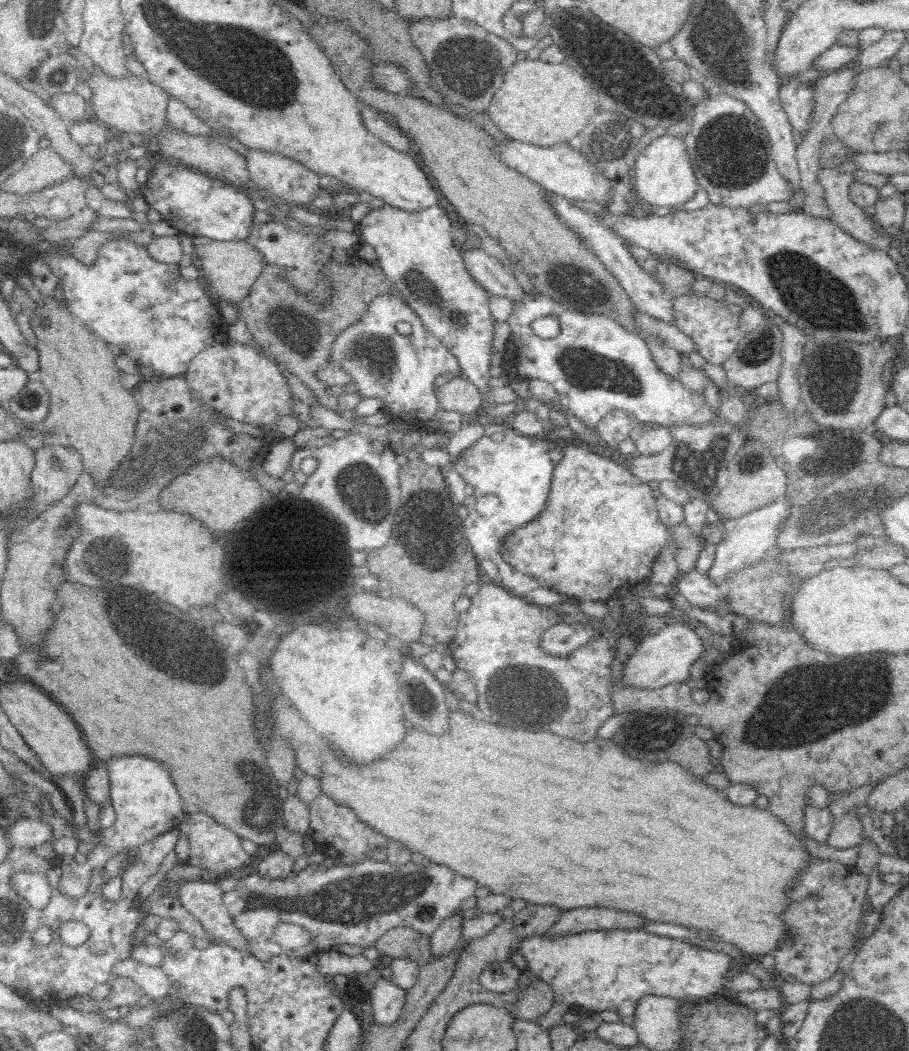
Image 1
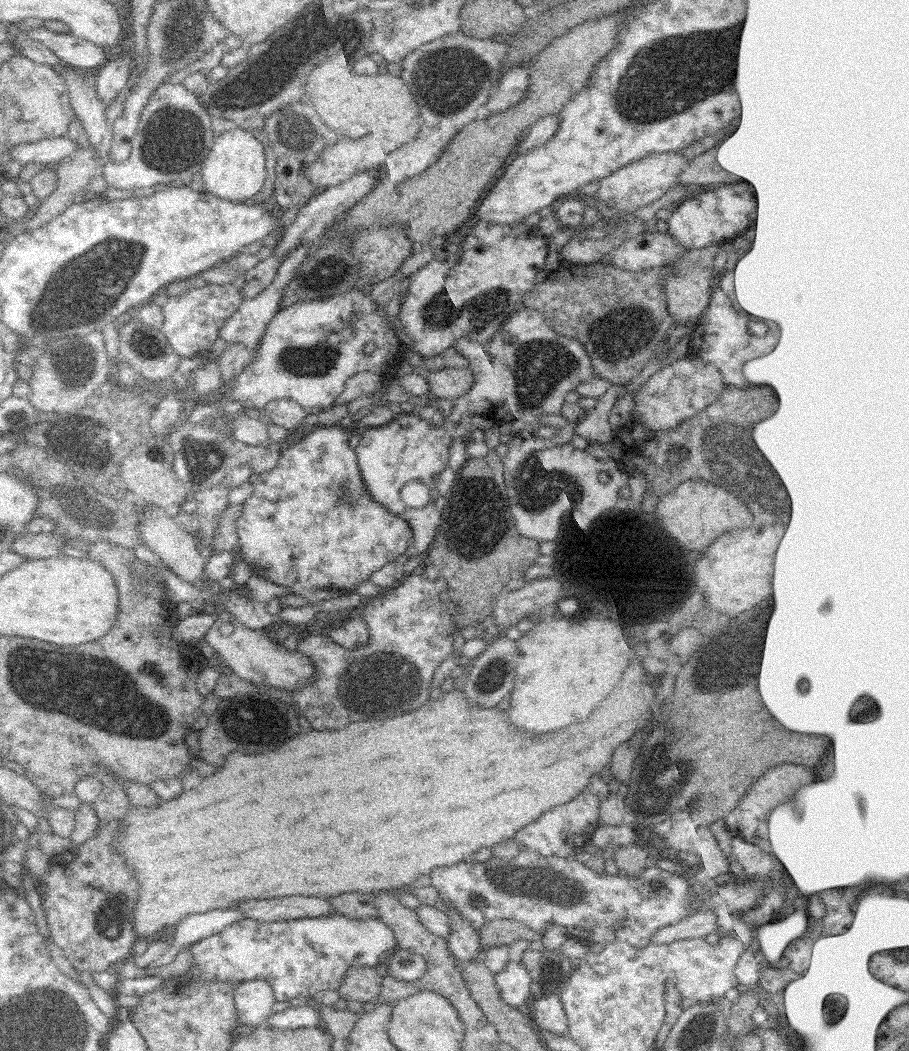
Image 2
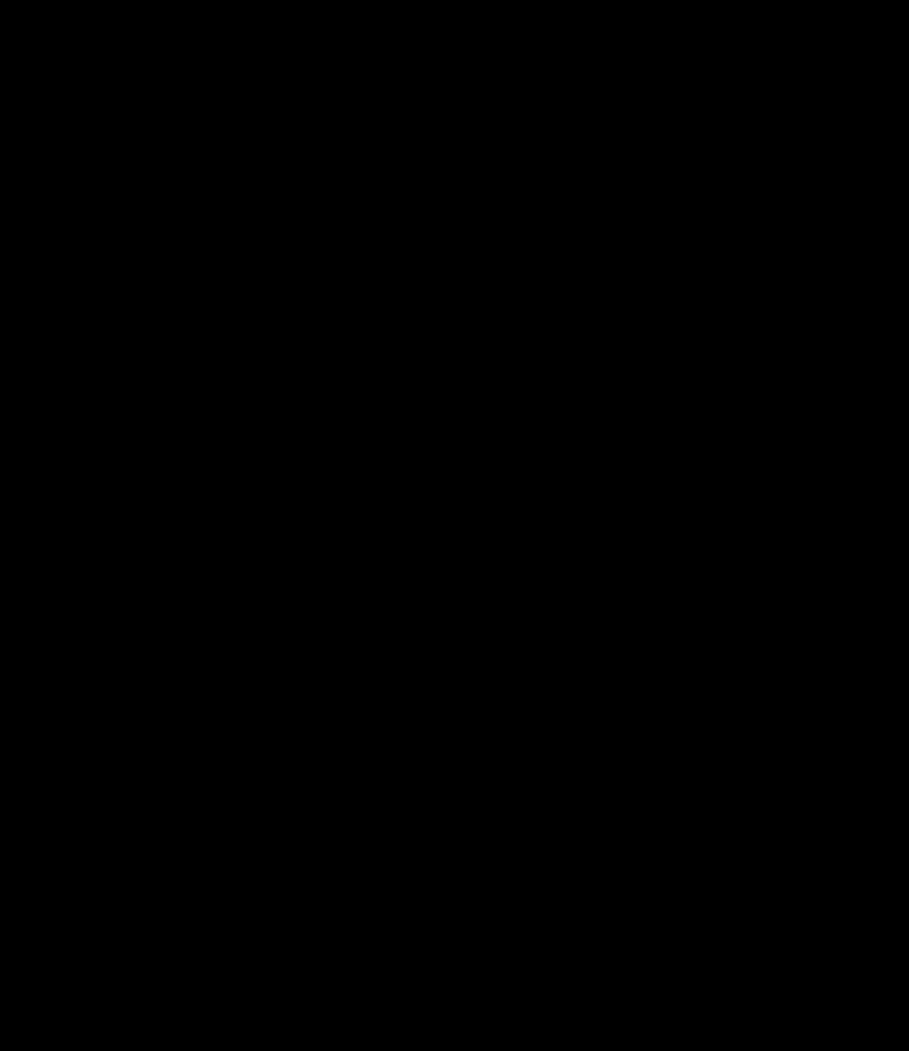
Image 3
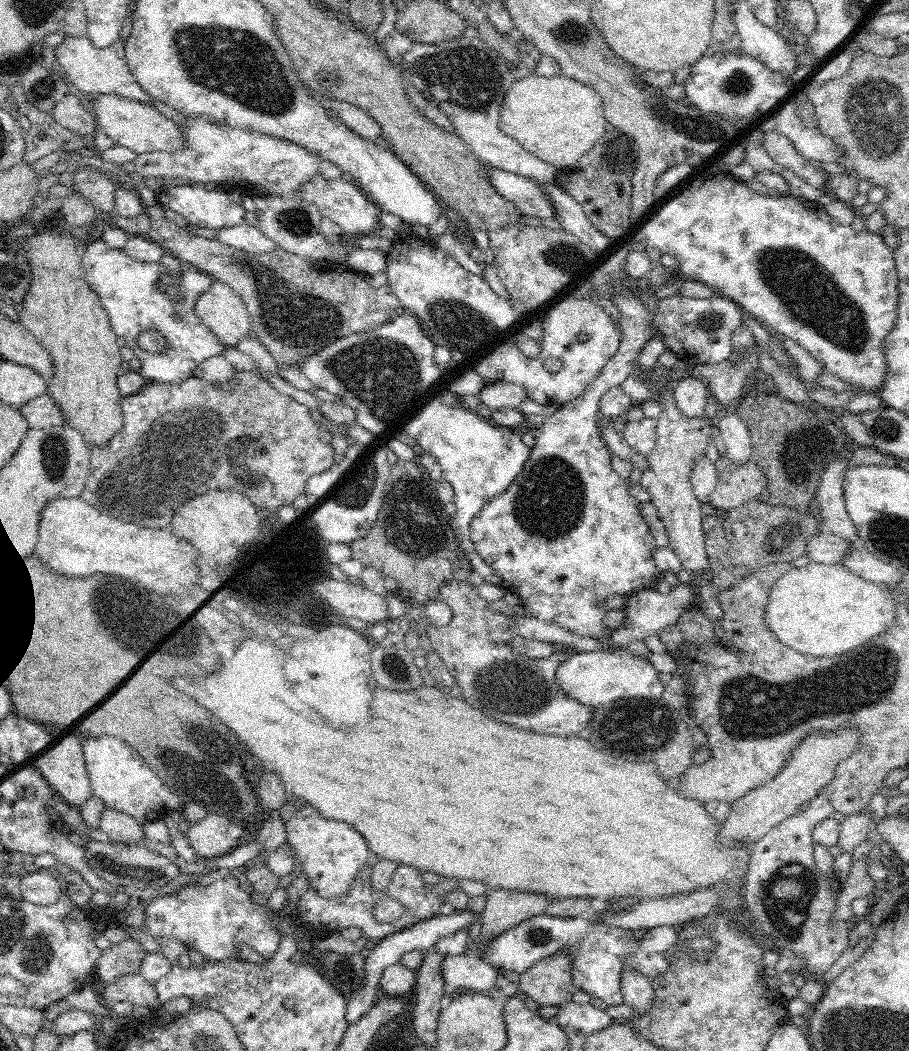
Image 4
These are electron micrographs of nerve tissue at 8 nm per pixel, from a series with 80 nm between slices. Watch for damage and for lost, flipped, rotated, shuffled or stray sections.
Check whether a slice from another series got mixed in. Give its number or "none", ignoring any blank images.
none

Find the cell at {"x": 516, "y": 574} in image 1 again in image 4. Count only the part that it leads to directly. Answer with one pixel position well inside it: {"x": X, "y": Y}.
{"x": 389, "y": 377}

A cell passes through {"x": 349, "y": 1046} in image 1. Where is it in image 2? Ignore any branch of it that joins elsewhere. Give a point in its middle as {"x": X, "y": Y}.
{"x": 548, "y": 1012}

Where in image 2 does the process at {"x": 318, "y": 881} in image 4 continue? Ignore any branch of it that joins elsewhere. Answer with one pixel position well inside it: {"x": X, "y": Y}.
{"x": 566, "y": 829}

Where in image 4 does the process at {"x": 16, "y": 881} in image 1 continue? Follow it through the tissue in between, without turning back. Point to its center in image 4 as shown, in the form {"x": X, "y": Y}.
{"x": 40, "y": 887}

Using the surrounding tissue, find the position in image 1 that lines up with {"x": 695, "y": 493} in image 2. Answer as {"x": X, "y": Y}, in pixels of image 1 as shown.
{"x": 218, "y": 482}

